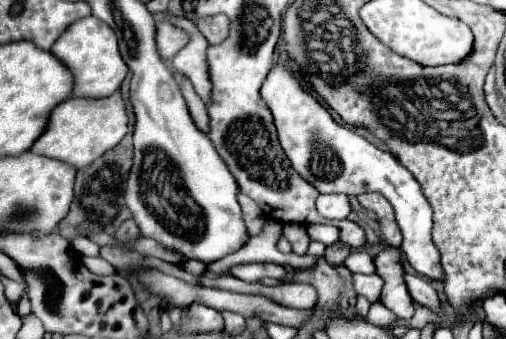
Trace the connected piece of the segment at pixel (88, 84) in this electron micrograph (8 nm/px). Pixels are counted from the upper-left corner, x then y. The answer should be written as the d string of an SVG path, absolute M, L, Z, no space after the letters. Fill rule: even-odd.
M88 16L84 20L74 22L72 26L68 26L60 34L60 38L52 44L50 52L64 66L68 66L68 70L74 76L74 86L72 86L70 98L74 98L74 96L78 96L78 98L106 98L120 88L122 80L128 74L128 66L126 66L126 62L122 62L122 56L118 52L118 42L116 42L114 30L94 16Z

